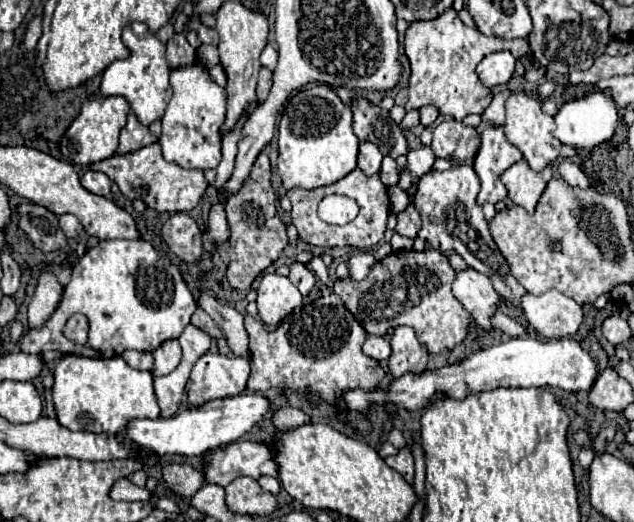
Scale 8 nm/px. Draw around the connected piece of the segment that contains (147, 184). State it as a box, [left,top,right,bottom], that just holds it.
[90,142,208,212]

